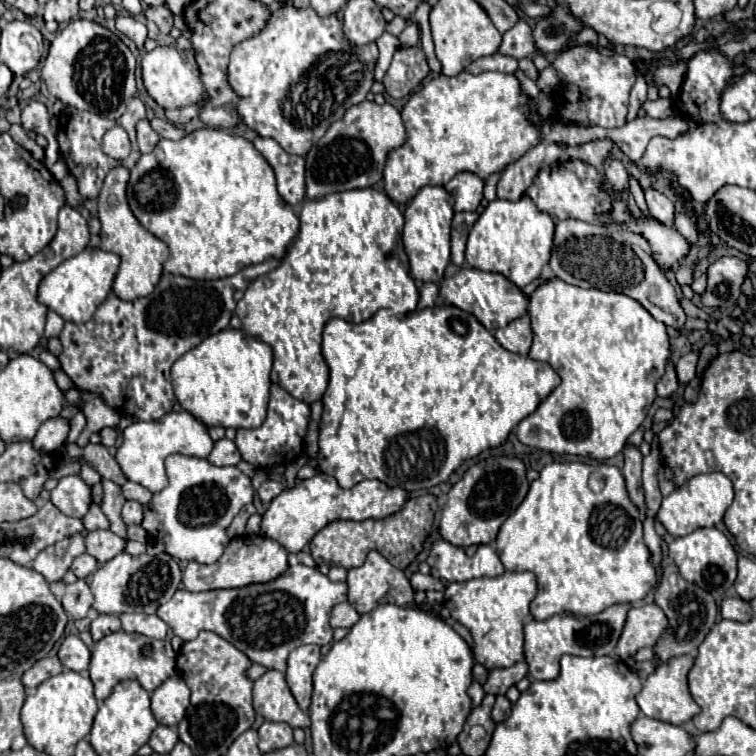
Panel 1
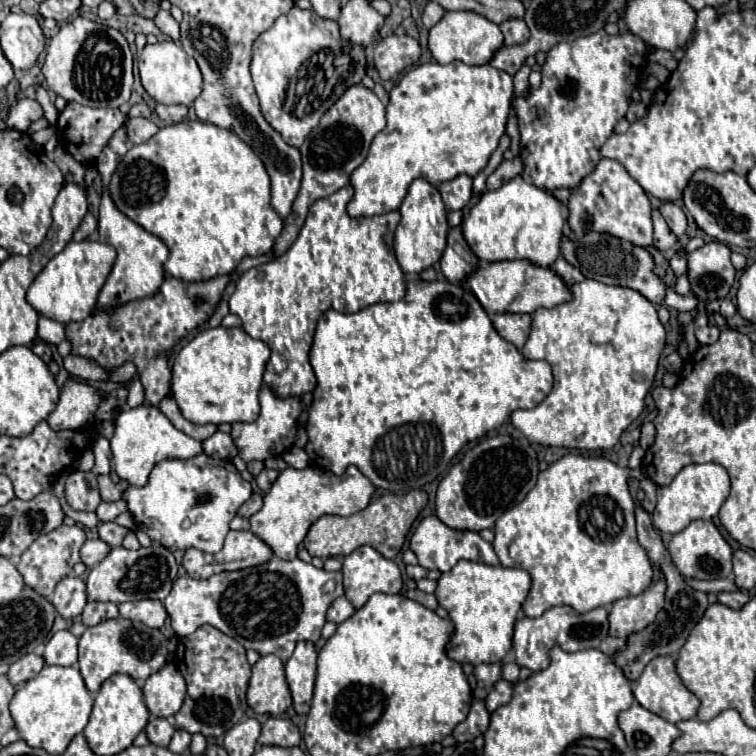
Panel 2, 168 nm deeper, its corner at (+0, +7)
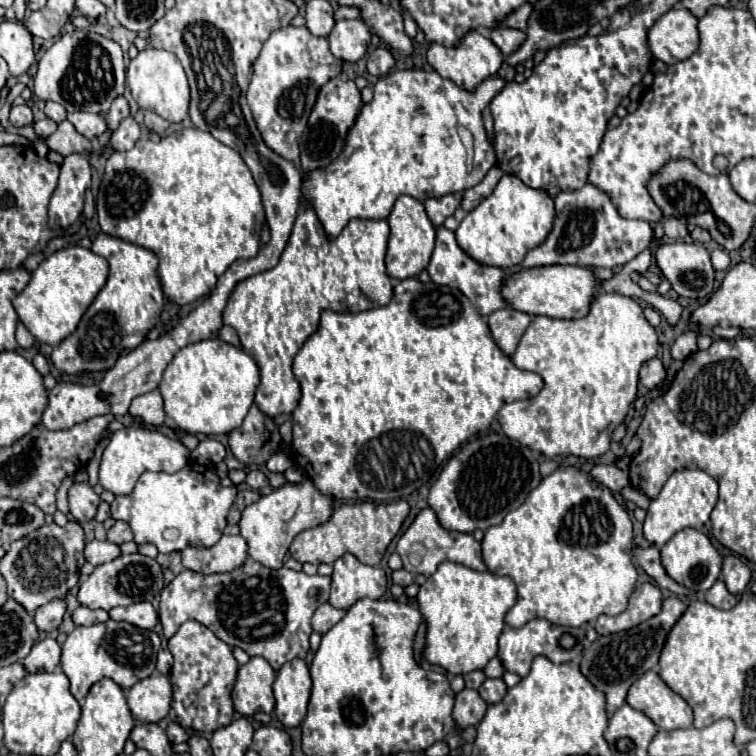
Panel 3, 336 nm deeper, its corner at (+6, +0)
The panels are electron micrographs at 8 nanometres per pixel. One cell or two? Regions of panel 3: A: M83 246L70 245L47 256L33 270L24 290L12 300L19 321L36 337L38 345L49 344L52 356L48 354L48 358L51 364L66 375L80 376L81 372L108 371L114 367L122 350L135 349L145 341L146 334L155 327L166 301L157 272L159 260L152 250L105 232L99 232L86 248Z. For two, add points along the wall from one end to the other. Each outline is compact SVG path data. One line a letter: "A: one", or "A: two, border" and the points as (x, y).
A: two, border (89, 245), (107, 261), (107, 277), (75, 329), (51, 348)

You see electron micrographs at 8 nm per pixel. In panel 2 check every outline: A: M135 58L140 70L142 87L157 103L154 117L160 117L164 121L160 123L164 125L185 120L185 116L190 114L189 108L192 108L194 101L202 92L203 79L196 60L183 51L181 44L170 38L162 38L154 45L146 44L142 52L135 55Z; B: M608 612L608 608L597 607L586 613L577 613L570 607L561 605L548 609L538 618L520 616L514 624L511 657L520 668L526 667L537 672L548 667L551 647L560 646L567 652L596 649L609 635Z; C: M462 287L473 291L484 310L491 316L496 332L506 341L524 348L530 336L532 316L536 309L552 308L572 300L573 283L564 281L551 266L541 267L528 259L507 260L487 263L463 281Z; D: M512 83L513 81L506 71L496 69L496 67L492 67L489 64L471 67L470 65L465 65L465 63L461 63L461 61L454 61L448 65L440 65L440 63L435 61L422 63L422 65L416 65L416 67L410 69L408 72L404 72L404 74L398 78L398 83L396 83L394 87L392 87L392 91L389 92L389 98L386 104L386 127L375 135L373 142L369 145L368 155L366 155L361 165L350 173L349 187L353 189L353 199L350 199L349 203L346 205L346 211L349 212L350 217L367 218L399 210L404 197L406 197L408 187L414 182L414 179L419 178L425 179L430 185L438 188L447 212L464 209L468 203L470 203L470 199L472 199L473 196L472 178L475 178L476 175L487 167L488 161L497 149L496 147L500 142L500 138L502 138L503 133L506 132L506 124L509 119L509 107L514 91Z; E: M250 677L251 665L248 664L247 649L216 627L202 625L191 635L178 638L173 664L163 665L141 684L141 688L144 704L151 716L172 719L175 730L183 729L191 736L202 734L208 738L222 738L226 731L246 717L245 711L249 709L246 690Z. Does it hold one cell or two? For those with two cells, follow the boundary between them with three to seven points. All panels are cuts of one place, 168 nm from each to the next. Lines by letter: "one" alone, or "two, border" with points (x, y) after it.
A: two, border (157, 104), (159, 102), (163, 104), (184, 104), (188, 108)
B: one
C: two, border (530, 314), (496, 312), (491, 316)
D: two, border (471, 178), (467, 174), (457, 174), (449, 180), (442, 182), (438, 187)
E: two, border (173, 663), (185, 682), (186, 693), (181, 705), (172, 718)

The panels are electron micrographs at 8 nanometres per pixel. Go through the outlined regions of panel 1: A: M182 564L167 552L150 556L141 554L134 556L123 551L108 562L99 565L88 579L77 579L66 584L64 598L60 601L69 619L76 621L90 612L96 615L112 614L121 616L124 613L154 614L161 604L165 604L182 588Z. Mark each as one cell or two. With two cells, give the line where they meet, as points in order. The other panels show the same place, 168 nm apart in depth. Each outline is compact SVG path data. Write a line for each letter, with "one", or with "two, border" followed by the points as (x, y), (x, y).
A: two, border (89, 580), (88, 584), (93, 595), (90, 607), (92, 611)

